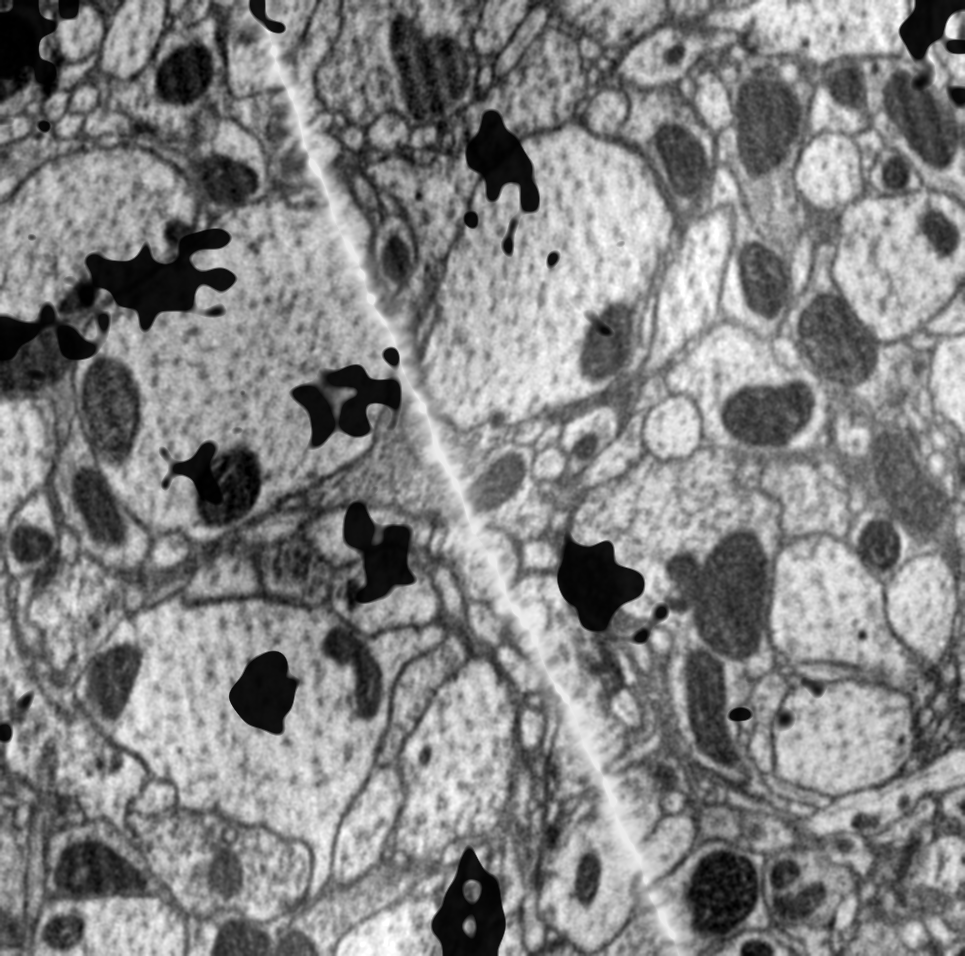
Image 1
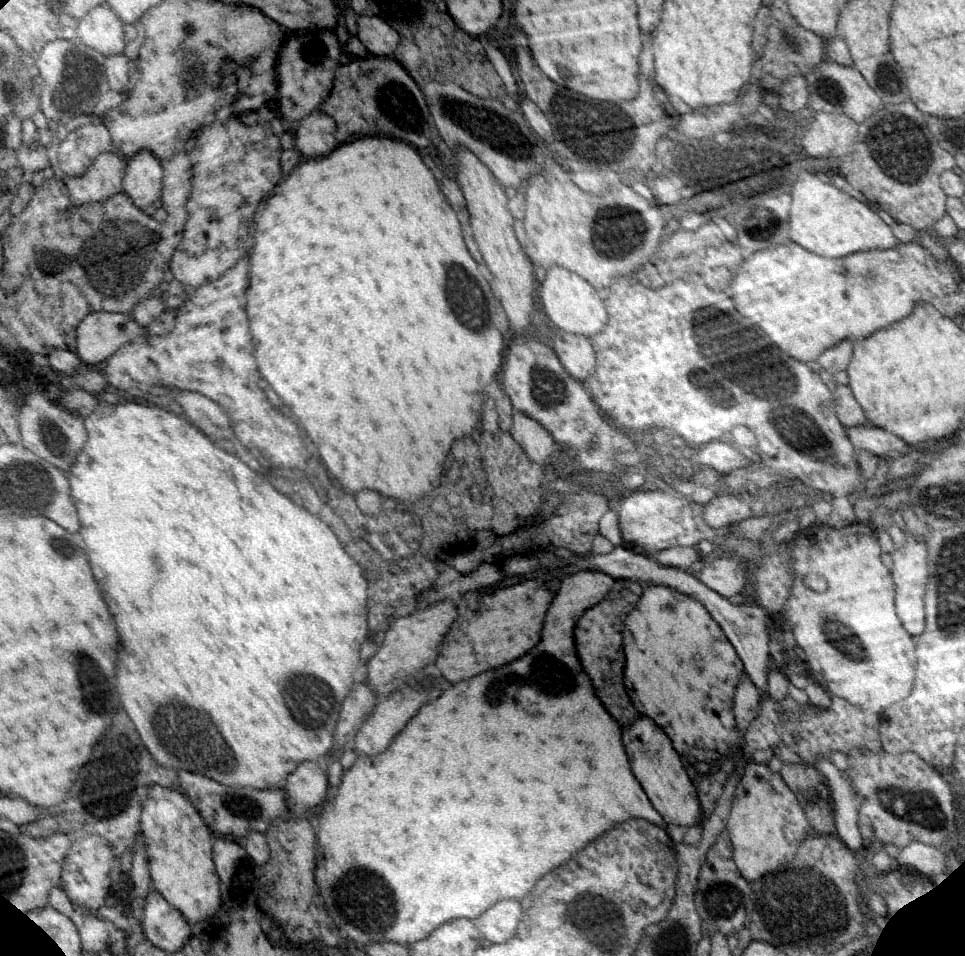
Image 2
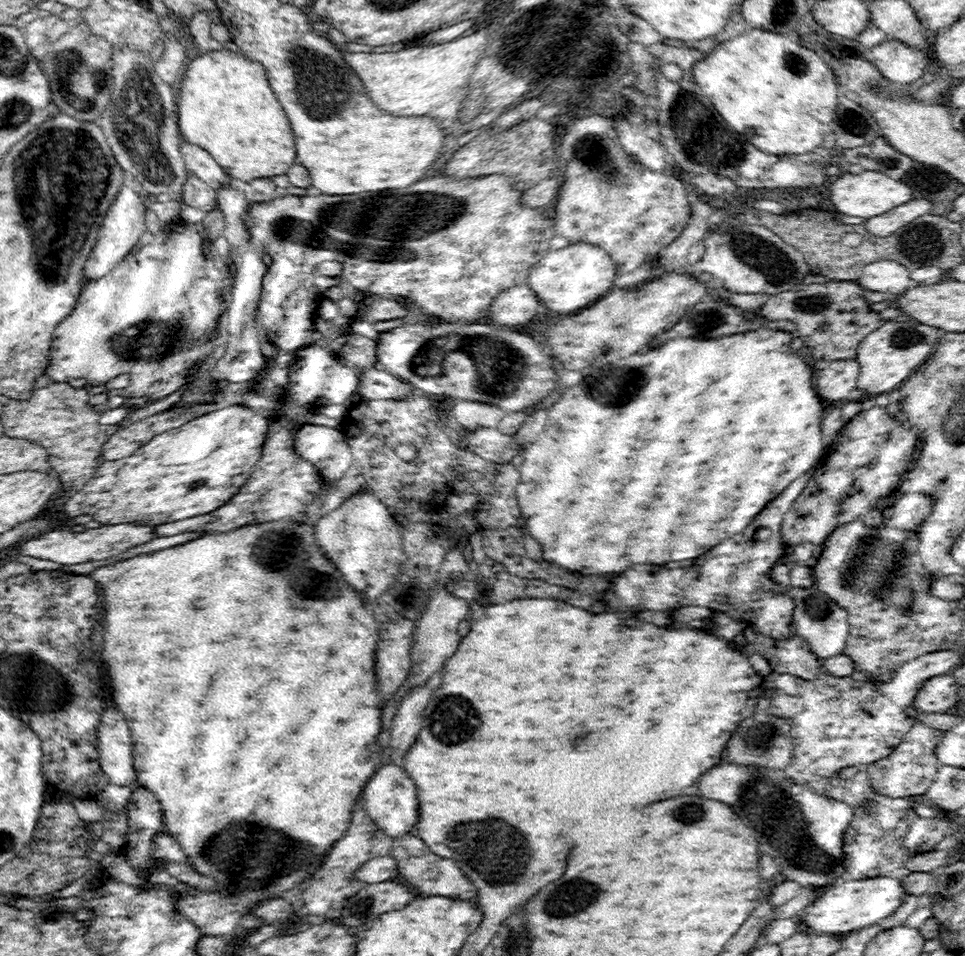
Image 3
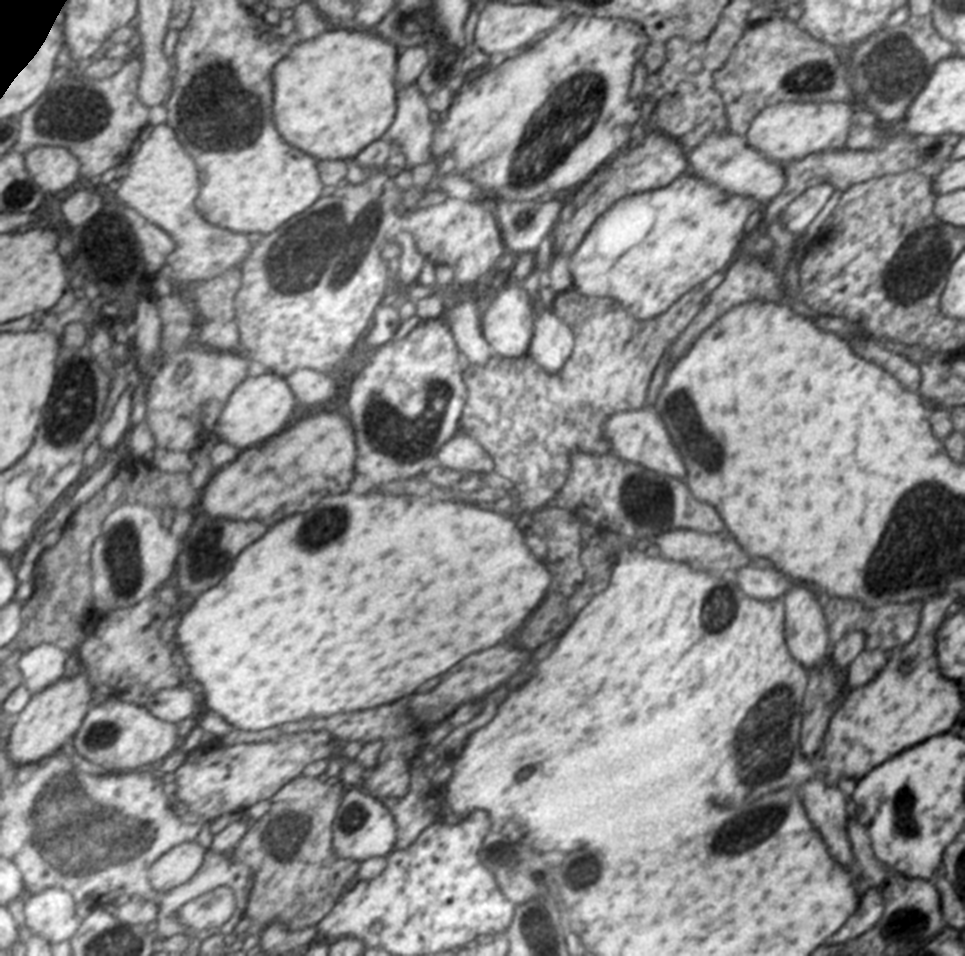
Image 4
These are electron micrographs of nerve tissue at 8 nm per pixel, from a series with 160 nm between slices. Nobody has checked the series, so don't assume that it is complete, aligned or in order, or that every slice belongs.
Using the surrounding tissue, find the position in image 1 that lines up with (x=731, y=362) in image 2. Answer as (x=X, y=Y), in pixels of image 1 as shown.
(x=720, y=581)

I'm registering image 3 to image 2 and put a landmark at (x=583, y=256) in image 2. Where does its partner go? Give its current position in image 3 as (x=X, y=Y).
(x=599, y=235)

